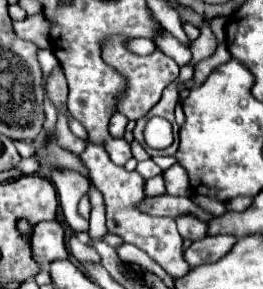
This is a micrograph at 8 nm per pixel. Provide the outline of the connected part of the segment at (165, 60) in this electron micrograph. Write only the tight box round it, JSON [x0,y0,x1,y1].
[101,36,179,120]

